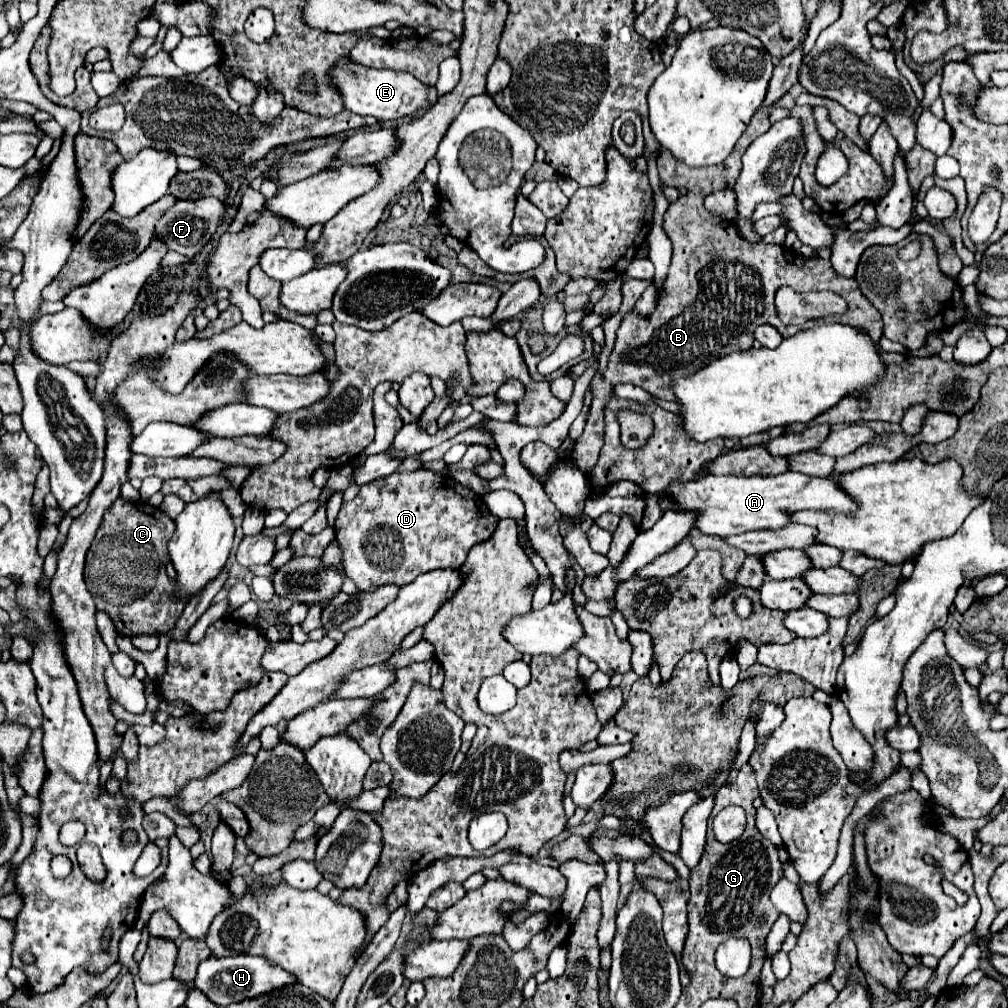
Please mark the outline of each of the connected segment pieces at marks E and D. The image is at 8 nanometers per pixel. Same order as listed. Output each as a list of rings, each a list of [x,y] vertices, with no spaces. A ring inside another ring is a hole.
[[[350,56],[338,58],[328,74],[330,74],[330,84],[338,90],[342,106],[346,110],[354,114],[368,114],[378,120],[396,120],[402,116],[412,116],[430,108],[438,100],[436,88],[434,86],[424,88],[424,84],[420,84],[420,80],[416,80],[412,74],[366,68],[362,64],[356,64]]]
[[[428,470],[390,474],[360,488],[352,502],[344,502],[336,518],[336,540],[342,548],[346,576],[362,592],[384,584],[406,586],[418,574],[436,568],[460,568],[470,548],[488,540],[498,516],[490,514],[484,498],[450,476]]]

